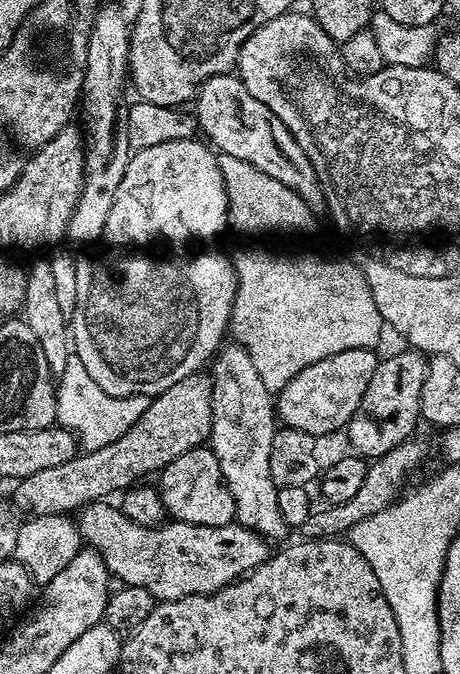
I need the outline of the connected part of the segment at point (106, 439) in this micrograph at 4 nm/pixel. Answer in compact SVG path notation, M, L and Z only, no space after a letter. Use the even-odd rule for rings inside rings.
M79 358L69 360L61 379L56 399L57 421L75 432L85 449L109 446L126 434L148 408L150 400L147 396L112 397L104 389L103 383L92 377L91 370Z

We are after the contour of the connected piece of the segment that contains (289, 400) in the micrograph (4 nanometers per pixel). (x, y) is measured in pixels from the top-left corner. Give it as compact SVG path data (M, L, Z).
M351 348L338 354L330 354L314 366L306 366L277 393L277 417L289 428L302 430L317 438L323 438L339 430L359 413L363 396L374 375L378 363L377 353L370 348Z

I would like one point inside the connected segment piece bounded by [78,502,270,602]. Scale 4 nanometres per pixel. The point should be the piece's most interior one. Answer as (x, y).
(174, 560)

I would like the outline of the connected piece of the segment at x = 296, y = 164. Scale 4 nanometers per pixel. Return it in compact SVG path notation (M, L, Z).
M239 75L215 76L206 81L196 94L194 113L199 119L199 131L203 135L208 135L207 143L209 145L212 143L217 148L217 153L242 158L242 162L270 174L272 178L278 178L278 182L290 186L313 210L325 207L324 190L320 185L320 178L314 170L310 158L306 156L306 150L302 150L302 146L298 144L292 131L282 122L282 118L278 118L278 114L274 114L274 110L270 110L270 106L266 106L258 98L254 98L254 94L250 94L246 90Z

